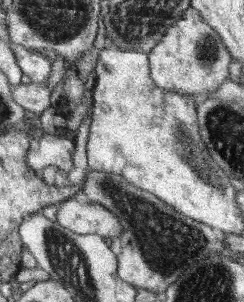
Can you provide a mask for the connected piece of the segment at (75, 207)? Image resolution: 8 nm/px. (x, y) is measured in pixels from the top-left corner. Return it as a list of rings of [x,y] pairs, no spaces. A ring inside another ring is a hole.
[[[74,199],[61,202],[57,211],[57,221],[76,234],[99,234],[109,239],[123,233],[119,218],[98,203],[82,203]]]

